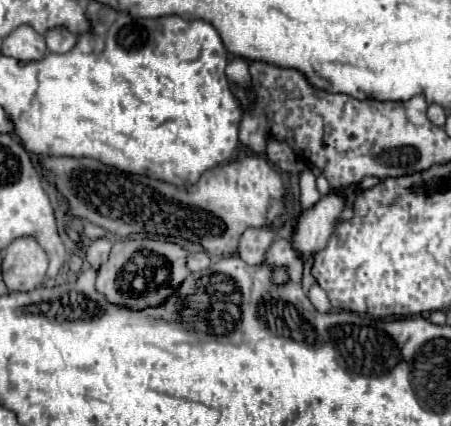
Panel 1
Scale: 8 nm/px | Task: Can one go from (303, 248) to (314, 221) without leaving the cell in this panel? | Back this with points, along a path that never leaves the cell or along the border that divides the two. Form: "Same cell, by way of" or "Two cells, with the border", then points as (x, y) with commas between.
Same cell, by way of (311, 239)

